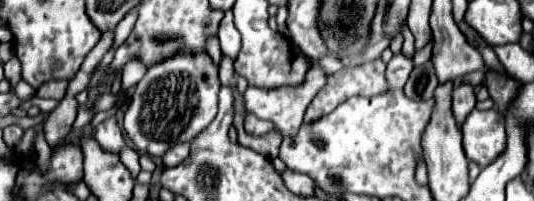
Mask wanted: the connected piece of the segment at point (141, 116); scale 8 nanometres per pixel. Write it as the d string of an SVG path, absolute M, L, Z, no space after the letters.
M181 52L153 68L135 86L127 112L125 130L137 150L149 156L163 156L181 142L191 142L217 116L217 94L221 82L209 54Z

